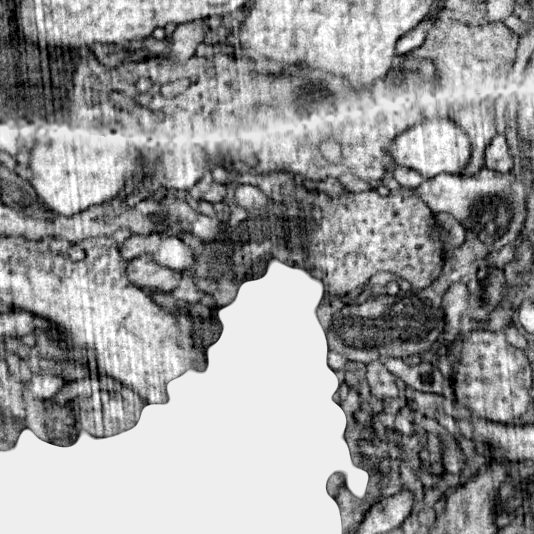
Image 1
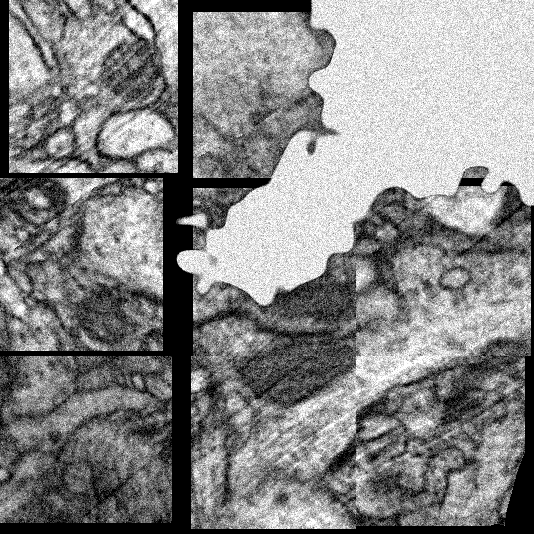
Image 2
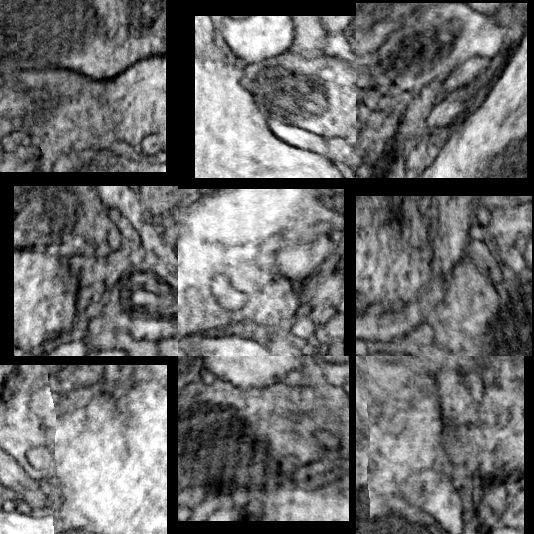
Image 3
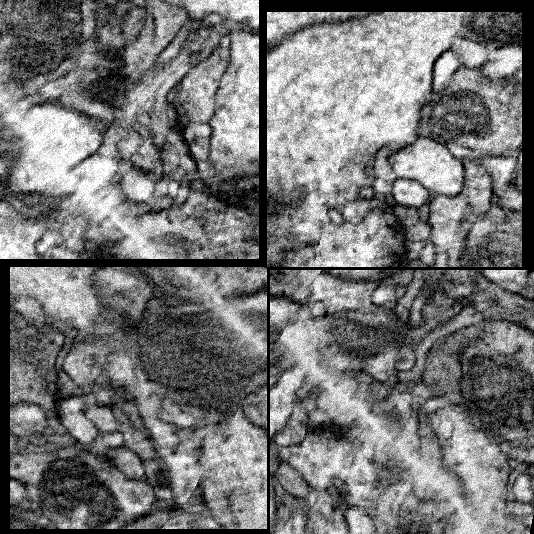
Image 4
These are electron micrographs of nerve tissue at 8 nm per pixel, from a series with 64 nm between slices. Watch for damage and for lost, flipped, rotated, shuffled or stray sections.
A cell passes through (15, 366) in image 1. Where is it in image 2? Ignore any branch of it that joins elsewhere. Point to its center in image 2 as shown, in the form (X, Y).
(513, 404)

